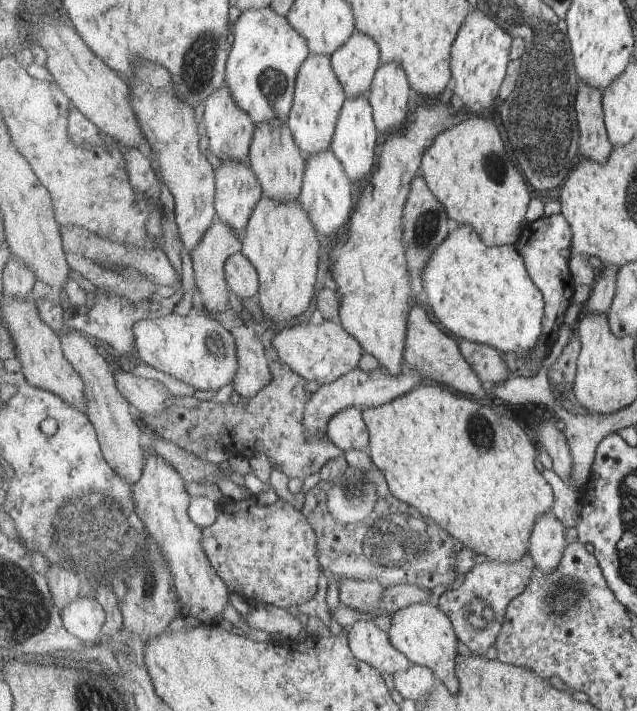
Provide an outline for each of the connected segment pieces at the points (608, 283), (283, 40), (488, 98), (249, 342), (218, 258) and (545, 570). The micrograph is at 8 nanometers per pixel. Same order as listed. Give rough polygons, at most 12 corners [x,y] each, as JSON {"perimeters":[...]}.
{"perimeters":[[[617,265],[603,267],[585,311],[609,313],[616,295]],[[242,11],[226,84],[258,127],[290,119],[308,40]],[[476,8],[452,46],[453,93],[488,114],[511,36]],[[253,322],[231,328],[239,368],[233,389],[248,399],[272,380]],[[217,215],[191,252],[206,310],[229,309],[225,265],[242,236]],[[552,510],[536,520],[530,553],[536,575],[559,566],[566,526]]]}

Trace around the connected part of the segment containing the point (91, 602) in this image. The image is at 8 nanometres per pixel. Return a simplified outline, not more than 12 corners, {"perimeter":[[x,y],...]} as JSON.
{"perimeter":[[90,594],[61,611],[77,643],[92,648],[103,639],[105,610]]}

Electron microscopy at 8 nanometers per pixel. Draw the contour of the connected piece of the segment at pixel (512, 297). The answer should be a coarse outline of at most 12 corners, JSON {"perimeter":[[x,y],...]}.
{"perimeter":[[469,223],[422,270],[435,318],[524,358],[546,300],[515,244]]}

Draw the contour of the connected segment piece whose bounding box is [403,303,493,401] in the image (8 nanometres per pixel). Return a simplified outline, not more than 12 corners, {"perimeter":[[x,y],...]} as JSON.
{"perimeter":[[421,303],[405,358],[428,382],[493,399],[459,344]]}

